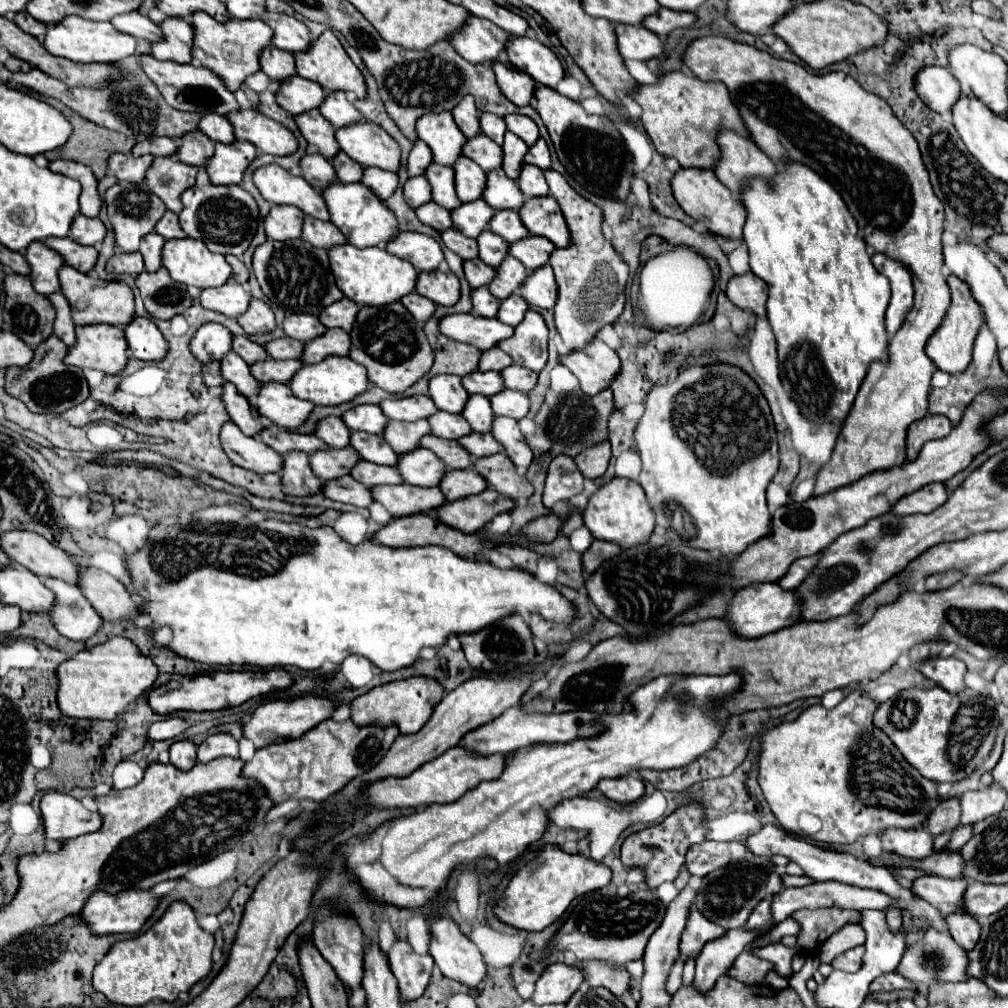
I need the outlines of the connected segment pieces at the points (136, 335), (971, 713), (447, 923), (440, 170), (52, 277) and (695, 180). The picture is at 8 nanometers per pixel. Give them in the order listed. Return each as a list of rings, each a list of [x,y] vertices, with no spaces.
[[[135,318],[131,324],[125,326],[125,338],[129,342],[131,356],[145,360],[145,362],[159,362],[165,358],[169,344],[149,318]]]
[[[909,688],[893,700],[883,702],[875,710],[875,726],[879,726],[925,778],[935,782],[959,782],[963,780],[965,768],[975,756],[977,748],[989,734],[995,716],[995,700],[977,696],[971,688],[951,696],[947,690],[933,688]]]
[[[437,916],[431,922],[429,954],[441,968],[443,976],[463,982],[471,988],[487,978],[487,968],[479,948],[461,932],[449,916]]]
[[[431,164],[427,168],[427,180],[433,188],[433,202],[447,210],[459,208],[461,200],[455,196],[455,172],[441,164]]]
[[[35,242],[35,244],[29,244],[25,258],[31,264],[31,276],[29,278],[33,282],[33,288],[39,294],[51,296],[51,294],[61,290],[57,272],[61,266],[65,266],[63,256],[59,256],[55,250],[45,246],[43,242]]]
[[[679,168],[671,178],[671,190],[679,206],[697,222],[705,224],[709,232],[715,236],[729,236],[733,240],[741,240],[741,228],[745,224],[745,208],[739,200],[719,184],[713,170],[699,170],[699,168]]]

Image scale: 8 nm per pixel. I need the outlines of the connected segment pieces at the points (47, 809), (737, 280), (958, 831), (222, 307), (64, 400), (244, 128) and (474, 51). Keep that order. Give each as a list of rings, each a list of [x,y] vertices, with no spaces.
[[[49,792],[43,796],[41,816],[45,824],[45,836],[59,842],[95,832],[103,824],[97,812],[89,812],[79,800],[61,792]]]
[[[747,272],[745,276],[733,276],[727,286],[727,298],[735,306],[751,310],[755,316],[765,316],[767,284],[751,272]]]
[[[959,826],[959,828],[955,828],[953,832],[951,832],[951,840],[949,840],[949,844],[945,846],[945,848],[963,848],[963,844],[969,840],[973,836],[973,832],[971,832],[971,826]]]
[[[231,277],[219,288],[203,290],[199,300],[201,300],[201,306],[207,310],[215,310],[225,316],[237,318],[243,312],[247,312],[249,302],[251,302],[251,294]]]
[[[51,336],[35,350],[35,360],[25,368],[9,368],[5,376],[5,392],[19,398],[31,412],[37,414],[63,414],[69,408],[85,402],[89,398],[89,386],[81,368],[65,366],[63,356],[67,354],[67,346]]]
[[[239,110],[227,116],[235,128],[237,140],[247,140],[255,144],[263,154],[289,156],[297,150],[299,142],[285,126],[269,120],[257,110]]]
[[[469,14],[463,26],[451,34],[449,42],[455,50],[459,50],[459,56],[469,60],[471,64],[481,64],[493,62],[503,56],[507,38],[509,34],[493,22]]]

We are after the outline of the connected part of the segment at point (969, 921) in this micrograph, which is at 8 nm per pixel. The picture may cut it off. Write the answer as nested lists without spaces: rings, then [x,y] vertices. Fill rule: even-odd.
[[[951,914],[945,918],[945,922],[949,928],[949,934],[959,946],[963,946],[967,952],[975,948],[975,944],[979,942],[979,932],[981,932],[977,918],[969,914]]]

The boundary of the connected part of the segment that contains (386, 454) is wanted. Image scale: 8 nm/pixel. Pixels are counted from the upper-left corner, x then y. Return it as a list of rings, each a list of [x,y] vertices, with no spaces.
[[[351,432],[351,446],[361,454],[363,460],[383,466],[397,466],[399,454],[383,440],[383,436],[367,434],[367,432]]]

